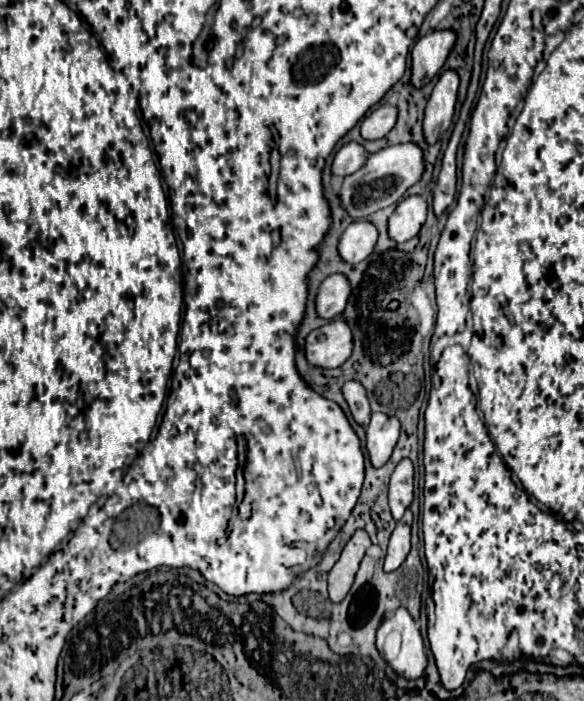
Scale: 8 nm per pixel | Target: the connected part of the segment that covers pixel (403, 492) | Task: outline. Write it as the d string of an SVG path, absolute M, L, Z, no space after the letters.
M403 458L391 474L389 482L389 508L395 520L403 516L413 500L413 464L409 458Z

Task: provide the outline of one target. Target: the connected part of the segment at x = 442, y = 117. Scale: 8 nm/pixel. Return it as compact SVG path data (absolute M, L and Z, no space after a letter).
M447 70L439 76L423 114L423 136L427 144L435 144L439 136L451 126L455 102L457 102L459 76Z

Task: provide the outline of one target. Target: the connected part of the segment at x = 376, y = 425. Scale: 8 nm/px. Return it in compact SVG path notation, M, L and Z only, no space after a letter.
M385 414L371 416L371 422L367 426L367 452L373 468L381 468L389 460L399 440L399 432L401 426L395 416Z

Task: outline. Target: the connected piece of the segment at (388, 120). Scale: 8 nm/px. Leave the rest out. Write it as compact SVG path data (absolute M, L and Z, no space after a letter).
M379 106L377 110L369 112L361 122L361 136L365 140L379 140L387 136L387 132L395 126L397 120L397 106Z

